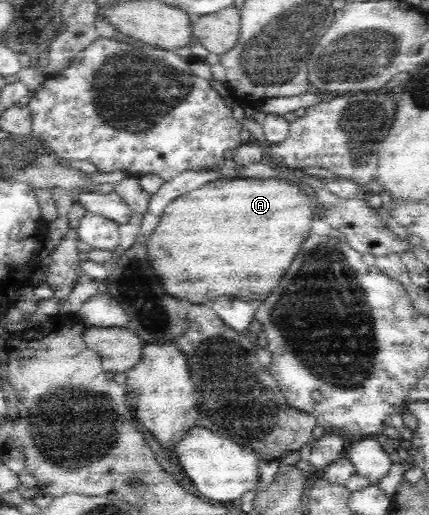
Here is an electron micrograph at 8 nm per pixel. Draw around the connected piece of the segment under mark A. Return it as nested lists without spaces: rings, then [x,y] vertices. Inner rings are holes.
[[[281,176],[279,178],[265,178],[265,180],[261,180],[261,178],[219,178],[218,180],[215,180],[214,182],[209,182],[208,184],[205,184],[204,186],[199,187],[197,190],[192,190],[191,192],[188,192],[187,194],[184,194],[183,196],[177,197],[167,208],[165,209],[165,212],[163,213],[163,216],[161,217],[161,220],[159,221],[159,224],[154,228],[153,232],[150,234],[151,240],[149,240],[149,255],[148,259],[151,260],[151,264],[153,264],[153,270],[155,270],[155,274],[161,278],[161,284],[163,284],[163,288],[171,294],[171,296],[177,296],[177,298],[185,298],[185,300],[189,300],[191,304],[203,304],[203,302],[207,302],[207,300],[215,300],[215,298],[219,298],[219,296],[233,296],[233,298],[239,298],[239,300],[265,300],[267,298],[267,294],[271,294],[271,290],[275,290],[277,286],[279,286],[279,282],[281,282],[281,278],[285,276],[285,272],[287,272],[287,268],[291,266],[291,262],[295,260],[295,256],[297,256],[297,252],[301,250],[301,244],[309,238],[312,234],[311,229],[311,220],[314,220],[316,218],[315,216],[315,210],[317,206],[314,204],[314,195],[311,194],[305,194],[305,190],[301,190],[301,188],[297,188],[293,182],[289,182],[289,180],[285,180],[284,177]],[[219,210],[227,210],[227,214],[223,214],[223,216],[217,216],[217,212]]]

